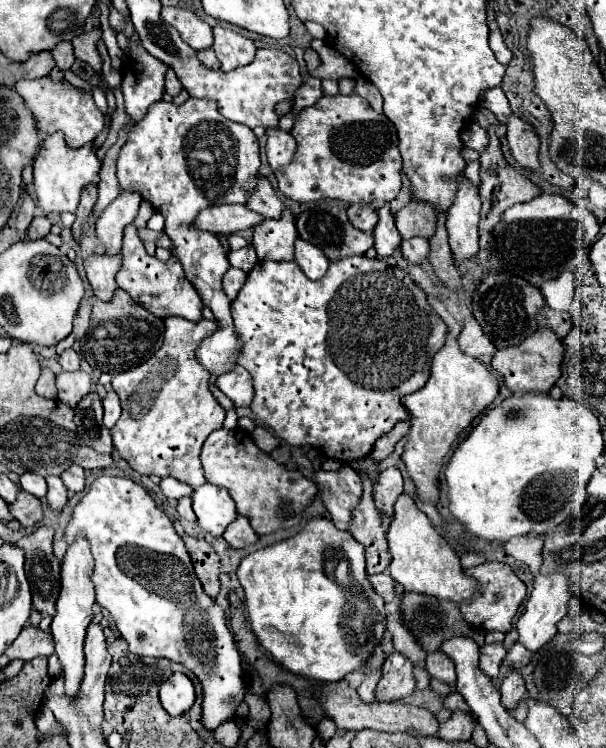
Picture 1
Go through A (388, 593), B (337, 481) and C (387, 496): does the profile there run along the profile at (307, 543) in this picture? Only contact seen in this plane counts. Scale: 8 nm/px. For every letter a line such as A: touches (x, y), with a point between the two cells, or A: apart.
A: touches (375, 589)
B: touches (335, 524)
C: apart

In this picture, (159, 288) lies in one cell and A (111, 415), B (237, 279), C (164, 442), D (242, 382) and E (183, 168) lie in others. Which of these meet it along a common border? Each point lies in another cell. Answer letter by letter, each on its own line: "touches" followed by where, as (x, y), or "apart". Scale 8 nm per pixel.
A: apart
B: apart
C: touches (183, 317)
D: apart
E: touches (188, 279)

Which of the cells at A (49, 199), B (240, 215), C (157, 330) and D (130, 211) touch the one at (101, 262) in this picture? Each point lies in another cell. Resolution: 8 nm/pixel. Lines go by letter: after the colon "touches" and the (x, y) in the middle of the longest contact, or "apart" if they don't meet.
A: apart
B: apart
C: touches (106, 301)
D: touches (113, 253)

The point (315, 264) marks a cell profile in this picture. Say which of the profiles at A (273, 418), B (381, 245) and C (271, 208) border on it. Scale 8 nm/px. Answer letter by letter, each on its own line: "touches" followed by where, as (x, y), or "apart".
A: touches (309, 277)
B: apart
C: apart

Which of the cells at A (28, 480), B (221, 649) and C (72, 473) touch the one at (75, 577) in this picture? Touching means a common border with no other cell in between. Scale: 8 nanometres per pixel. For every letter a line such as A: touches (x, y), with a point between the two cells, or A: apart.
A: apart
B: touches (93, 561)
C: apart

